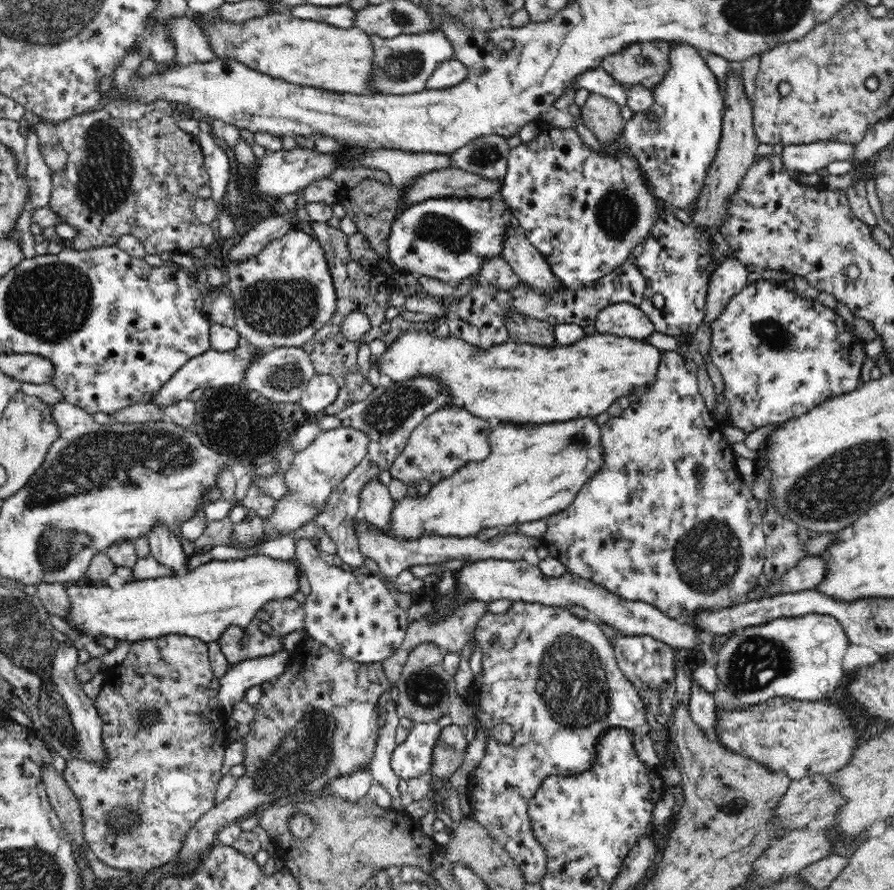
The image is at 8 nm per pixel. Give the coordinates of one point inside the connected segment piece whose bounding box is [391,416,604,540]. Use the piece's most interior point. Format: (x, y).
(532, 472)

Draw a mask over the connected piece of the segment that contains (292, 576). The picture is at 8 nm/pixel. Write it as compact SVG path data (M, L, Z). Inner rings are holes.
M255 555L243 560L215 561L171 577L129 580L113 590L106 583L68 586L72 610L69 624L84 637L107 636L119 640L148 640L164 634L191 636L207 642L218 640L230 624L243 632L254 614L274 598L298 592L298 562Z

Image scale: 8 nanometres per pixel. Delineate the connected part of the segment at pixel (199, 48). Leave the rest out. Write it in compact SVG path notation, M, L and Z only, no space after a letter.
M172 17L167 27L175 44L176 65L207 63L218 58L195 17Z

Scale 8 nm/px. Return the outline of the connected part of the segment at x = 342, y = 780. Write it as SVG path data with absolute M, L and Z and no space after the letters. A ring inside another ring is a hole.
M366 766L366 768L358 768L358 770L352 770L350 774L332 779L328 784L327 791L344 800L358 800L367 794L372 784L371 769Z

